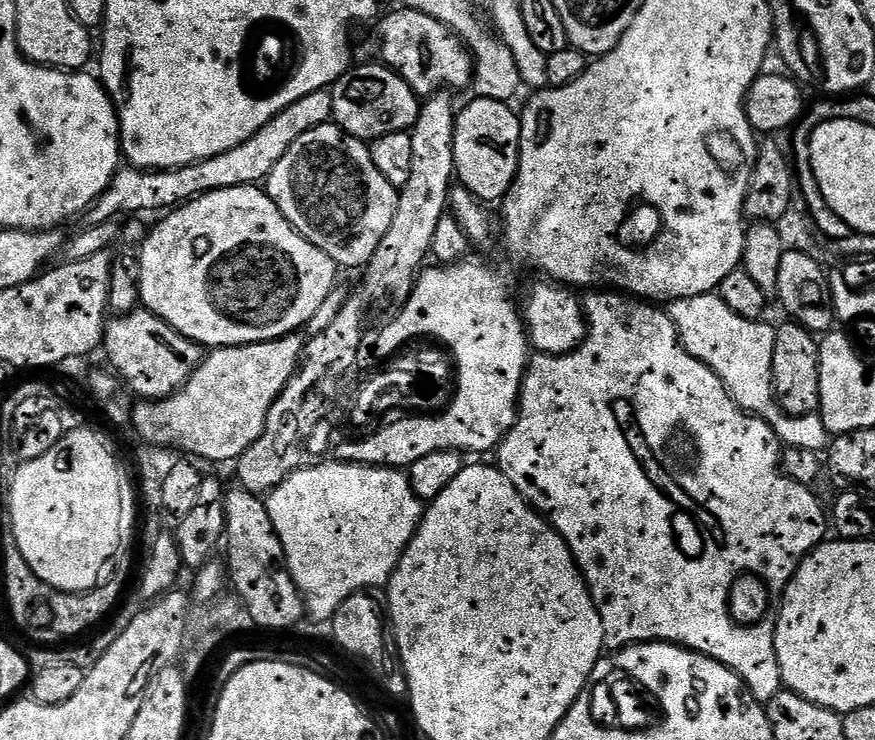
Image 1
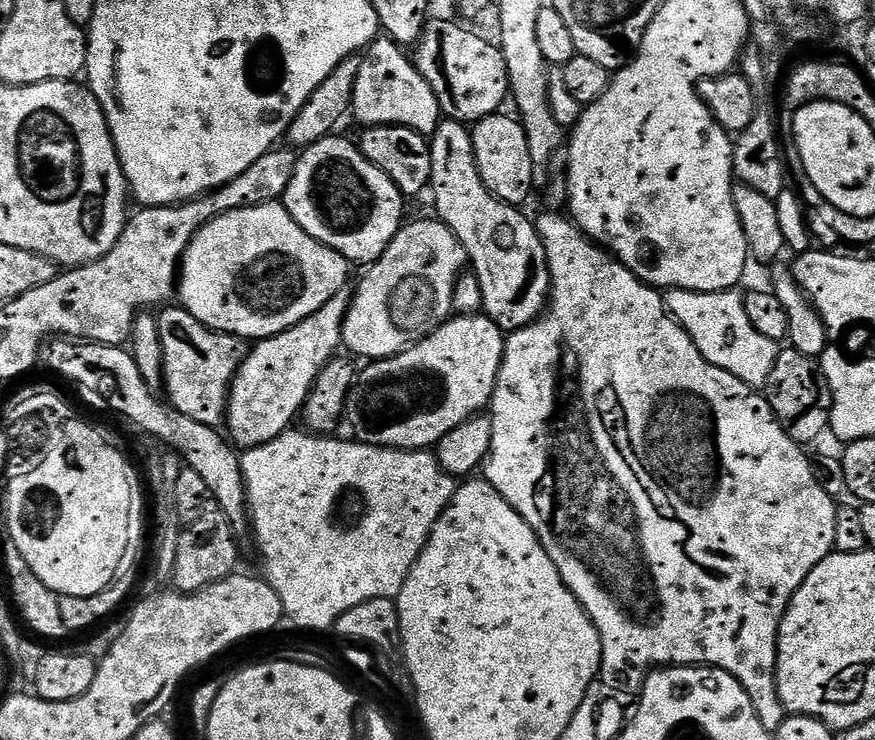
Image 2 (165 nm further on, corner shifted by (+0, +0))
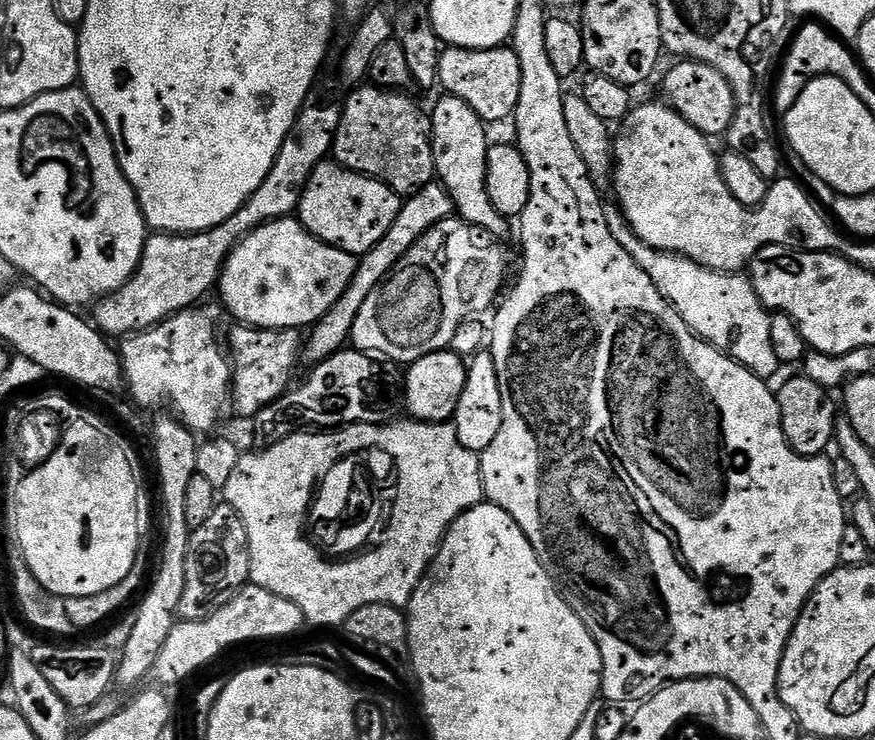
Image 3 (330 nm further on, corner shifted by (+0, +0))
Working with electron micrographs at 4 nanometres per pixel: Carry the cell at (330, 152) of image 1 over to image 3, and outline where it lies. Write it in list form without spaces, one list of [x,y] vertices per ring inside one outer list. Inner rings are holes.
[[[322,162],[314,174],[310,174],[300,196],[298,219],[311,236],[359,258],[394,226],[401,203],[395,190],[382,181],[372,180],[335,162]]]

